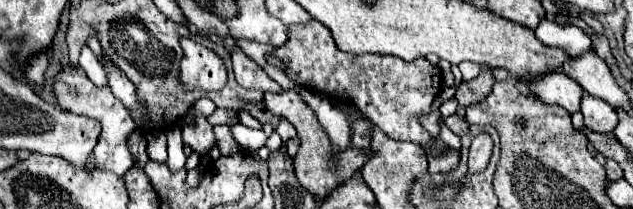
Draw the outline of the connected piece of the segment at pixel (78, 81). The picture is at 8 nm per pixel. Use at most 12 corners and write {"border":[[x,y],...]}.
{"border":[[79,67],[55,81],[61,109],[103,125],[89,165],[123,177],[133,167],[131,115]]}

